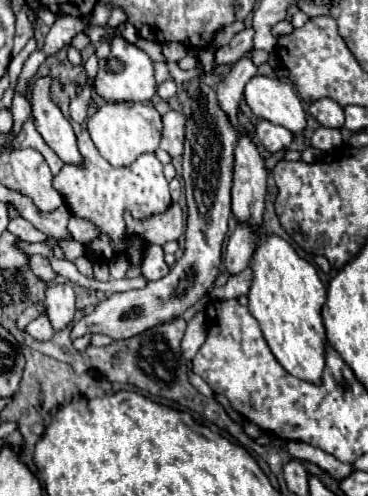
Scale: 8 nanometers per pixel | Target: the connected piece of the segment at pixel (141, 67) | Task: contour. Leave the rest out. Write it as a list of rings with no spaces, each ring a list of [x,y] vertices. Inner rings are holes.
[[[123,38],[111,42],[111,54],[99,60],[99,72],[95,76],[95,92],[107,102],[149,102],[157,92],[157,82],[153,78],[153,62],[137,46]]]

